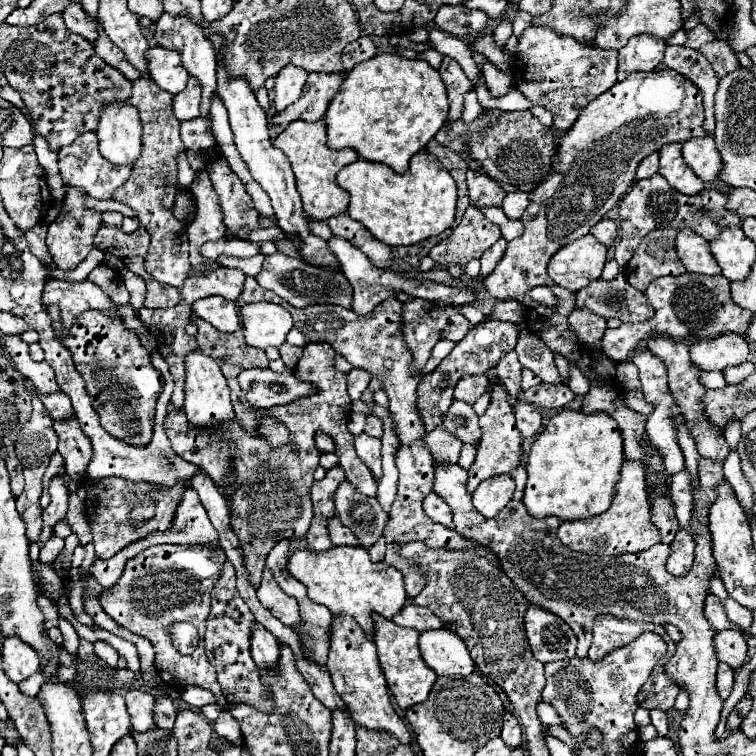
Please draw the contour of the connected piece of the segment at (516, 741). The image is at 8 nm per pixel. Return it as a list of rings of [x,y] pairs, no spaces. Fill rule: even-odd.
[[[505,712],[505,718],[503,718],[503,732],[501,732],[501,738],[503,742],[509,746],[509,748],[521,748],[523,744],[523,732],[521,732],[521,724],[519,720]]]

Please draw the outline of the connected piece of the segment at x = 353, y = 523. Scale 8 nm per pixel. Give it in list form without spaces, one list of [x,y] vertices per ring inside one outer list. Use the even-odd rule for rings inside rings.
[[[347,480],[335,494],[337,518],[357,536],[359,546],[369,550],[385,532],[389,514],[381,508],[377,498],[363,496]]]

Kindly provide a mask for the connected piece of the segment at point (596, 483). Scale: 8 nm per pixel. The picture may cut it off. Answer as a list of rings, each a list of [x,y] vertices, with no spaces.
[[[563,410],[555,414],[547,428],[535,438],[527,460],[527,486],[523,504],[535,518],[557,516],[559,520],[585,520],[603,514],[611,506],[613,490],[619,480],[623,464],[623,442],[613,418],[605,414],[583,414],[575,410]]]

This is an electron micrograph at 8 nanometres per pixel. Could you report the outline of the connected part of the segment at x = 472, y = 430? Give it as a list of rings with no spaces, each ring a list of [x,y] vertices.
[[[459,400],[453,402],[453,406],[449,408],[449,412],[443,420],[443,426],[445,426],[445,430],[449,430],[457,438],[461,438],[461,442],[477,446],[477,442],[481,440],[477,414],[475,414],[473,406],[469,406],[465,402],[459,402]]]

